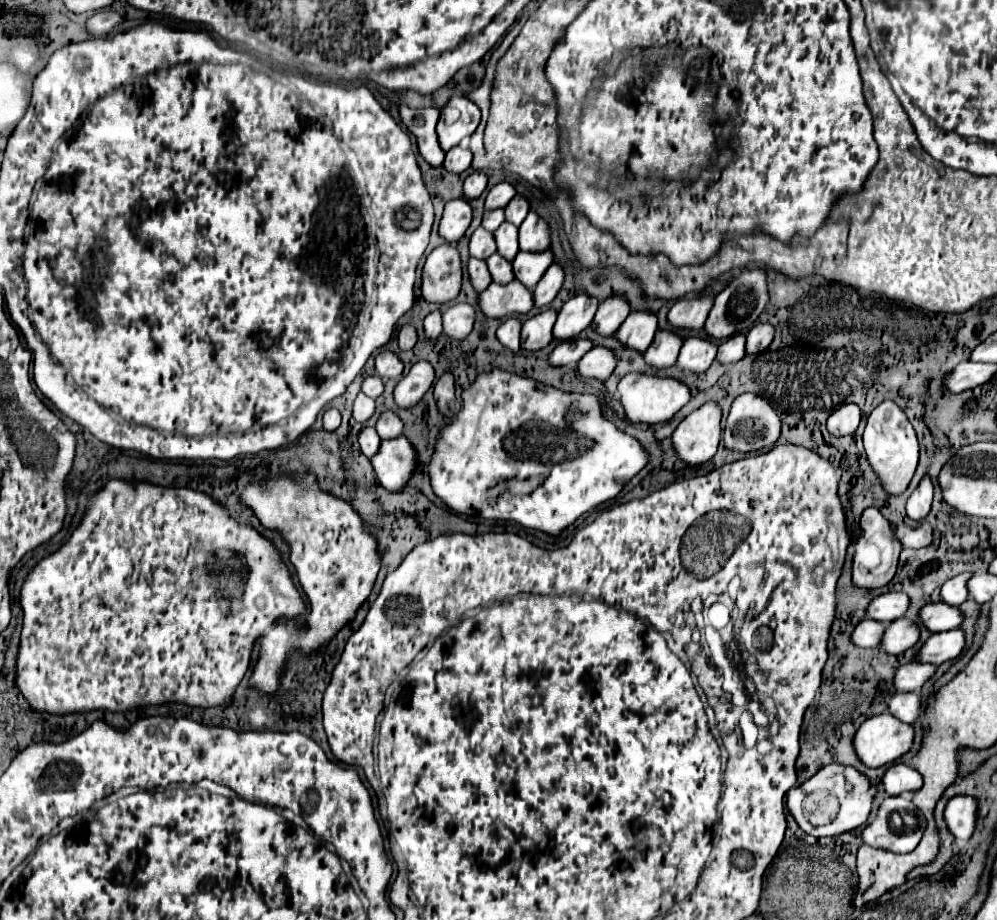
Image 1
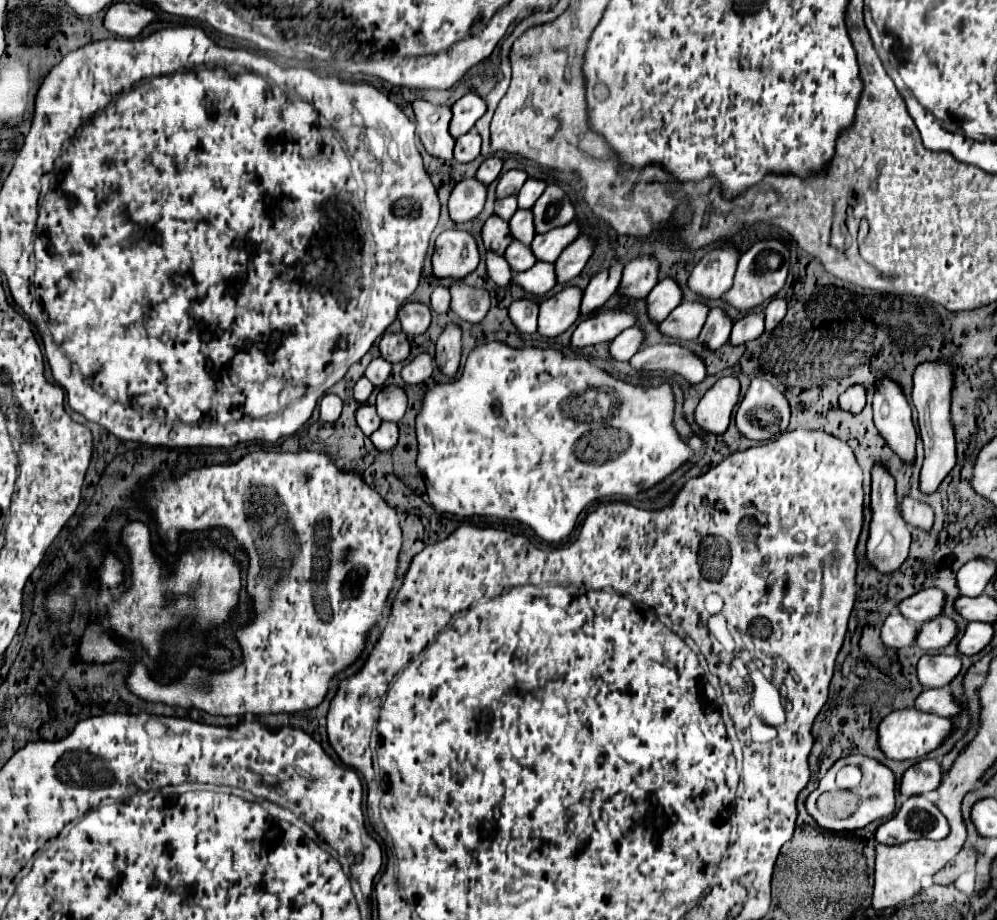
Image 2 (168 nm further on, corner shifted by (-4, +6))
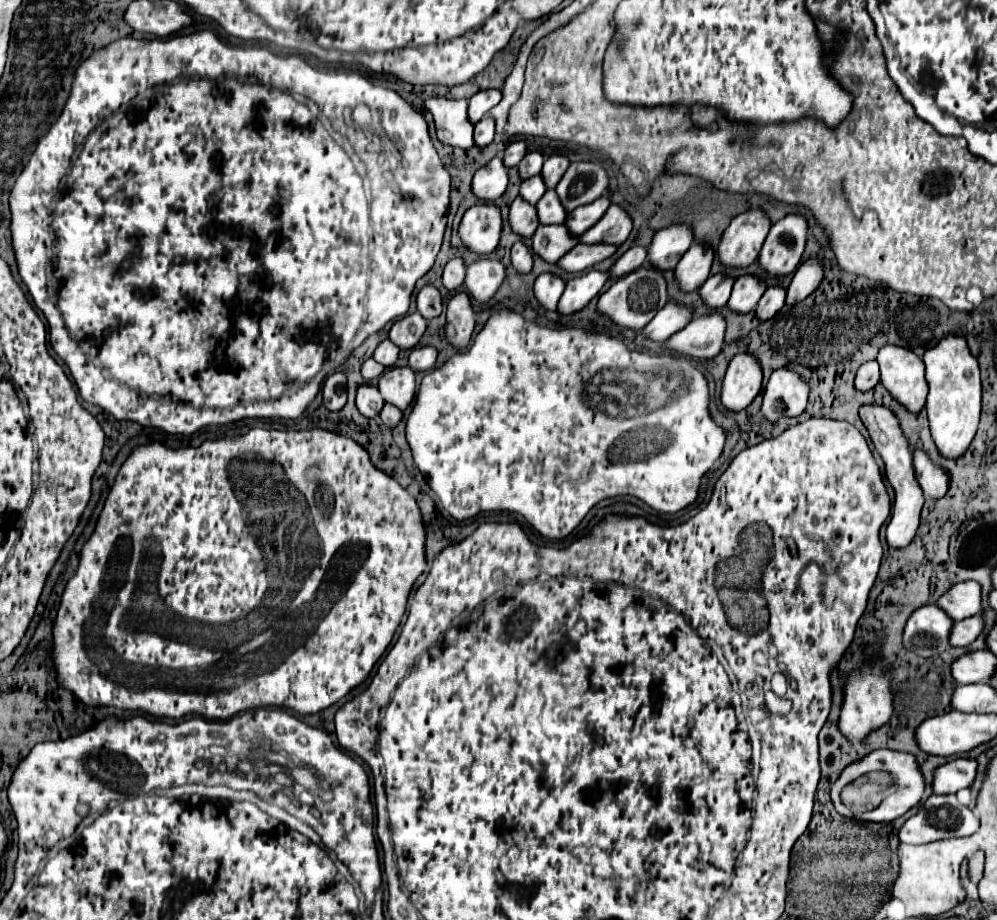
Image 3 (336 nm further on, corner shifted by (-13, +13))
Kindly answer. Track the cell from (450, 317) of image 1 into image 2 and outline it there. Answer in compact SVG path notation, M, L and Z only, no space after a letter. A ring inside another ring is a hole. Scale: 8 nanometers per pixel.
M463 280L455 282L451 286L451 310L461 318L471 324L477 324L485 318L489 312L491 298L487 288L477 288L469 286Z

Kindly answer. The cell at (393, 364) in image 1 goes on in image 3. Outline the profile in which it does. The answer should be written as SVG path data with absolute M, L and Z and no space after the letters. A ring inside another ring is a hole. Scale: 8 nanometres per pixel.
M420 313L404 315L390 329L390 341L400 349L414 349L426 331L426 319Z

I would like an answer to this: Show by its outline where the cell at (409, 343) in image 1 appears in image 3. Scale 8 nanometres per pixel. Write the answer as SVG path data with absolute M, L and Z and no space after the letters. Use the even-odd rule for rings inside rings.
M426 285L420 289L418 297L416 297L416 305L418 305L418 313L424 319L434 319L442 313L442 297L440 291L434 285Z

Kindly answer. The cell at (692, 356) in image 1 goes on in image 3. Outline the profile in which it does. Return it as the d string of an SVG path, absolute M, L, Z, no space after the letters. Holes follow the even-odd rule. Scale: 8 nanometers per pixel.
M752 275L738 277L734 283L734 289L732 289L732 295L728 299L728 309L738 315L750 313L756 309L764 291L766 291L766 285L760 279L752 277Z

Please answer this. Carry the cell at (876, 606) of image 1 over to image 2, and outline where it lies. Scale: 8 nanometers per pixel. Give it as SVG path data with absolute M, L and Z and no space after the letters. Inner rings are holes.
M927 588L927 590L913 594L911 598L905 598L899 604L899 612L911 622L923 624L925 620L933 620L939 614L943 614L945 598L947 596L945 592L941 592L941 588Z

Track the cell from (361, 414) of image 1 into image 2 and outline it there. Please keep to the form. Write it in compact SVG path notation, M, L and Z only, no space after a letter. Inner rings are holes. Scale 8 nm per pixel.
M363 376L363 378L359 378L359 380L355 382L353 392L355 392L355 394L353 394L353 396L355 396L355 400L363 404L363 402L369 398L369 394L373 392L373 384L371 384L371 382L369 382L369 380Z

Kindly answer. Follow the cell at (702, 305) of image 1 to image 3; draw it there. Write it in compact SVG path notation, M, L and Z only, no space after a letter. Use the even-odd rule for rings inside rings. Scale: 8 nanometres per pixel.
M746 211L738 215L724 231L718 243L718 259L724 267L744 269L758 257L758 249L770 231L770 221L764 211Z

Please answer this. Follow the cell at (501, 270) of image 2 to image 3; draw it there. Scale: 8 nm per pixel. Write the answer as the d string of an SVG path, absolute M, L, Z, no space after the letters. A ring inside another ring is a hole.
M518 241L512 245L512 253L510 253L510 261L512 267L520 273L528 273L532 269L532 251L526 247L526 243Z

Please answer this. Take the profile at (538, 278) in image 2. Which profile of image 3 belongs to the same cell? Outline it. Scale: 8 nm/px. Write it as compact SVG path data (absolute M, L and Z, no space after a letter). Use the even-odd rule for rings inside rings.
M576 245L566 255L558 259L558 267L566 273L582 273L596 265L598 261L610 257L616 251L616 247L610 245Z

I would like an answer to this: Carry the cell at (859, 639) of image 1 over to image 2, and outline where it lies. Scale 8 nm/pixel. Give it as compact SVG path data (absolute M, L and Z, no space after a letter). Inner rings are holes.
M895 610L881 628L881 640L887 648L907 648L915 646L917 632L919 626L909 622L905 616L901 616L901 612Z

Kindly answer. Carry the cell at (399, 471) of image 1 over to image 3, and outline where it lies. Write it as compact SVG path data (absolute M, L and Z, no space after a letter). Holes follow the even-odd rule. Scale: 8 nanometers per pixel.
M384 405L384 409L382 409L382 413L380 413L380 419L382 419L382 423L386 425L386 427L390 427L390 429L394 429L400 421L402 421L402 411L398 409L398 407L394 407L394 405Z

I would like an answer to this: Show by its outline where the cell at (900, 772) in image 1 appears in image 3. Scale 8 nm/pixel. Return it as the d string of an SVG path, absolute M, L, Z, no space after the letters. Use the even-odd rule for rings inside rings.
M952 759L946 765L940 765L934 771L934 779L932 779L932 789L938 795L946 795L946 793L956 793L958 789L966 789L972 785L976 775L976 761L974 759Z

